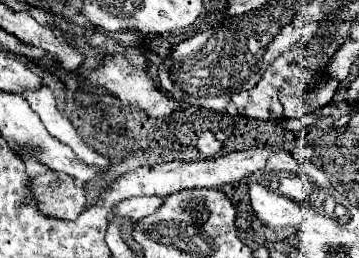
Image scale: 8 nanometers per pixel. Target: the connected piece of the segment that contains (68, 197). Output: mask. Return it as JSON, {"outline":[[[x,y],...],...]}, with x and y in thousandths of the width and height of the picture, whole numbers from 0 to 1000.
{"outline":[[[131,663],[97,686],[86,740],[109,779],[114,826],[142,841],[203,857],[242,802],[242,733],[187,671]]]}

